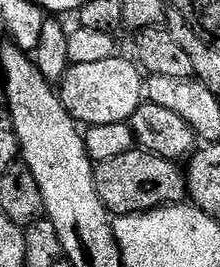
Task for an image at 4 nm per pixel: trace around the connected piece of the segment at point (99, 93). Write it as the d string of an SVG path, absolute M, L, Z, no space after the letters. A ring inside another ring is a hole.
M115 56L100 64L73 64L60 83L64 108L75 122L89 128L129 122L144 101L144 74L133 61ZM62 89L62 90L61 90Z

